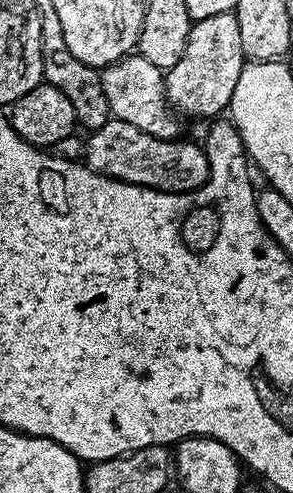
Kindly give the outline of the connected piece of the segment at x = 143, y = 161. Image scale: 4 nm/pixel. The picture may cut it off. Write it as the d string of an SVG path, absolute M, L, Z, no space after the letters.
M111 119L104 126L93 129L85 141L86 153L84 163L93 172L123 180L129 184L138 184L141 188L154 188L158 192L191 192L210 177L210 157L201 143L189 144L183 138L161 140L152 134L144 134L144 130L136 130L136 126L128 126L128 122Z

